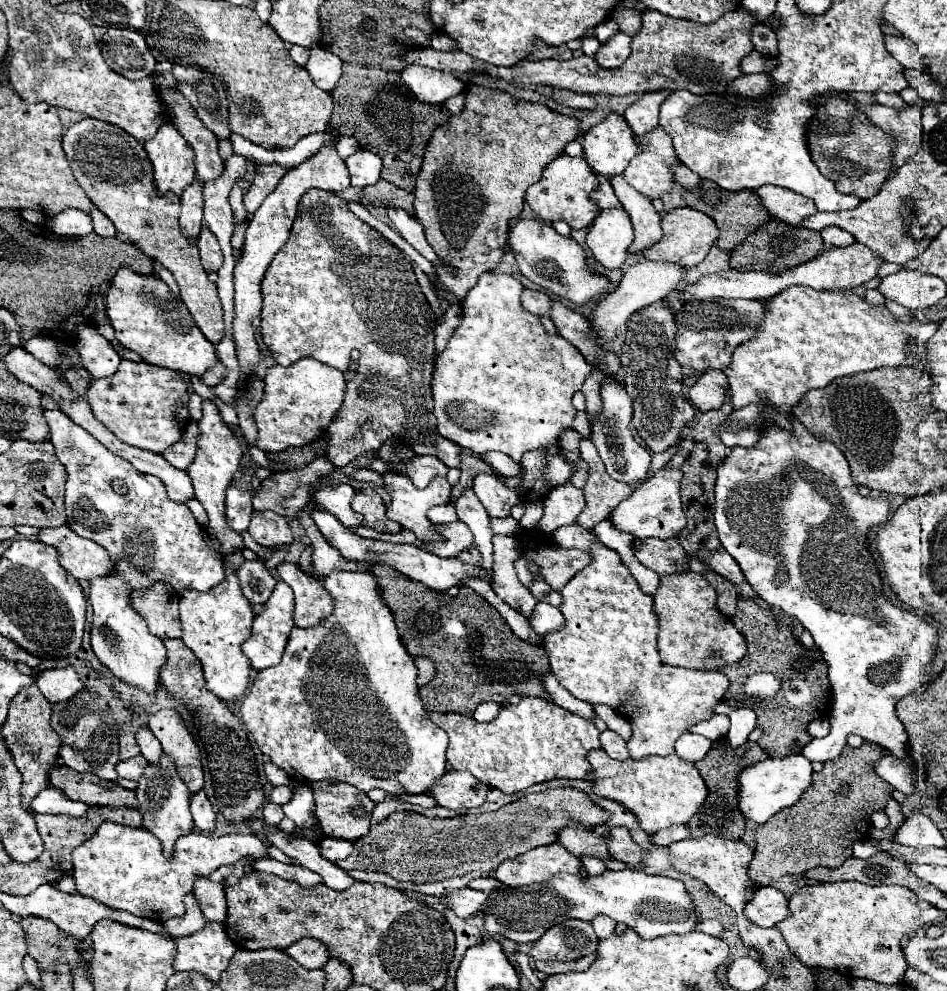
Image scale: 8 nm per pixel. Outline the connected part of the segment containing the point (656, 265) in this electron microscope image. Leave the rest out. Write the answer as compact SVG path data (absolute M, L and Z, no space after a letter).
M638 260L636 264L628 266L624 270L624 276L622 276L622 282L620 286L604 296L598 306L594 308L594 322L592 322L592 330L594 330L594 336L600 340L600 342L610 342L616 338L618 334L618 328L626 324L626 318L632 316L634 312L642 310L644 306L650 306L654 302L660 302L660 300L666 300L668 296L672 294L678 294L678 286L682 284L684 276L686 276L686 268L678 266L678 264L670 264L670 262L650 262L650 260Z

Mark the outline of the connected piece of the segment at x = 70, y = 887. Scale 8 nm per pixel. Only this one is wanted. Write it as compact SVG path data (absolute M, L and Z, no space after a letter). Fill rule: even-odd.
M58 872L58 882L56 886L62 892L74 892L74 876L70 876L70 872Z

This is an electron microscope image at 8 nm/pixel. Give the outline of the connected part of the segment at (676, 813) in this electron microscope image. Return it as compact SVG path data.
M592 750L588 752L588 760L592 764L596 784L594 792L598 796L612 798L632 810L638 816L640 826L650 834L670 828L672 824L688 822L698 812L698 808L702 808L708 796L708 788L694 764L680 760L676 754L664 758L646 756L642 760L628 758L624 762L618 762L606 756L604 750Z

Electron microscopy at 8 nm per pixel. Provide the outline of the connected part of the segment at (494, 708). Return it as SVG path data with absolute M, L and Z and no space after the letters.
M482 702L476 712L474 712L474 718L478 722L490 722L498 716L498 712L502 710L502 704L494 704L494 702Z

